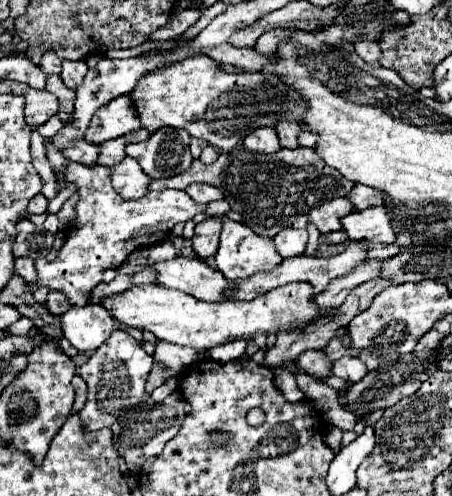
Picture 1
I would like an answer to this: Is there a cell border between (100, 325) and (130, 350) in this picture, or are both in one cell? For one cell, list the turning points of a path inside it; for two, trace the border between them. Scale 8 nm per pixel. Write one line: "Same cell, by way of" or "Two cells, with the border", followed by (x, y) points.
Two cells, with the border (90, 354), (96, 352), (96, 349), (99, 349), (100, 345), (103, 345), (104, 341), (108, 340), (112, 331), (115, 331), (118, 327)

